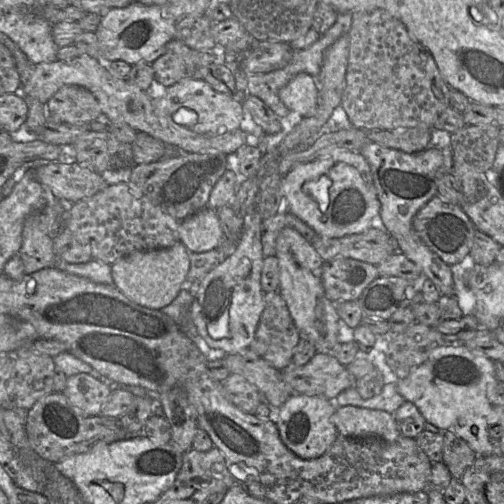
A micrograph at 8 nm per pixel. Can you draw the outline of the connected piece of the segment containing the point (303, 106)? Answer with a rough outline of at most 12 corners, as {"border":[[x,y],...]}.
{"border":[[300,73],[279,91],[290,111],[312,117],[318,80]]}

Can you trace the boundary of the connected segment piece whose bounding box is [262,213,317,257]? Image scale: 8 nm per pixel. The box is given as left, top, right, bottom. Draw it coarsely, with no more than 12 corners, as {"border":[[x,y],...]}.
{"border":[[291,213],[263,220],[264,257],[276,256],[280,232],[291,227],[310,244],[316,232]]}

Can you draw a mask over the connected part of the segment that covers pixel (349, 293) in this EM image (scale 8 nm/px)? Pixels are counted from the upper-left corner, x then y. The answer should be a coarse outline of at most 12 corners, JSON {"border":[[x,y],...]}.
{"border":[[351,258],[322,264],[322,284],[333,303],[359,300],[379,276]]}

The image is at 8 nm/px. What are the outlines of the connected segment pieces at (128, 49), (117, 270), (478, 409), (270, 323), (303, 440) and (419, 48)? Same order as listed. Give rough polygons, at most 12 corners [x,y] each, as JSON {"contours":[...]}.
{"contours":[[[132,2],[101,17],[100,55],[152,64],[175,38],[168,6]],[[178,241],[111,265],[113,284],[155,310],[178,295],[190,253]],[[436,346],[396,383],[427,422],[493,454],[494,361]],[[267,292],[248,349],[280,371],[301,339],[281,294]],[[292,394],[276,426],[301,459],[323,455],[339,433],[336,407],[321,396]],[[385,10],[352,14],[341,107],[433,128],[450,87]]]}

